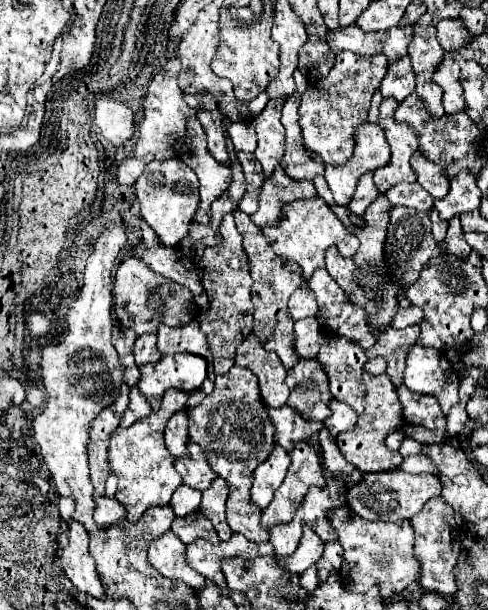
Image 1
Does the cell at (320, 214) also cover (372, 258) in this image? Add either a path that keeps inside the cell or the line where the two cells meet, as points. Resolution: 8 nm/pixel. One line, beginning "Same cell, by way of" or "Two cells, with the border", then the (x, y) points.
Two cells, with the border (319, 196), (334, 211), (336, 217), (345, 224), (347, 230), (350, 230), (359, 239), (358, 252), (352, 258), (343, 258), (336, 249)

